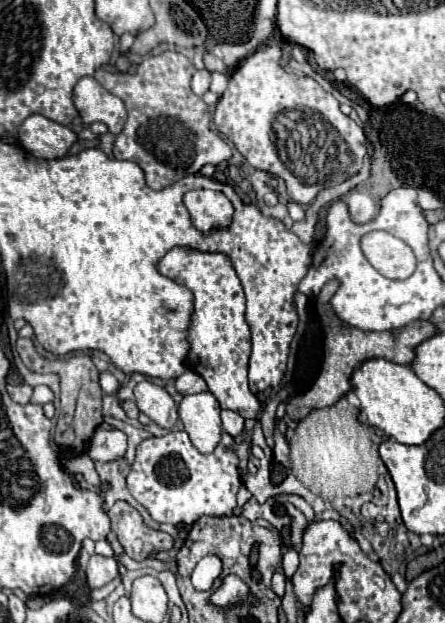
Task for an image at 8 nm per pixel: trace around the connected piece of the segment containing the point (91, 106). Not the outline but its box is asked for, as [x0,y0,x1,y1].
[74,76,126,134]

